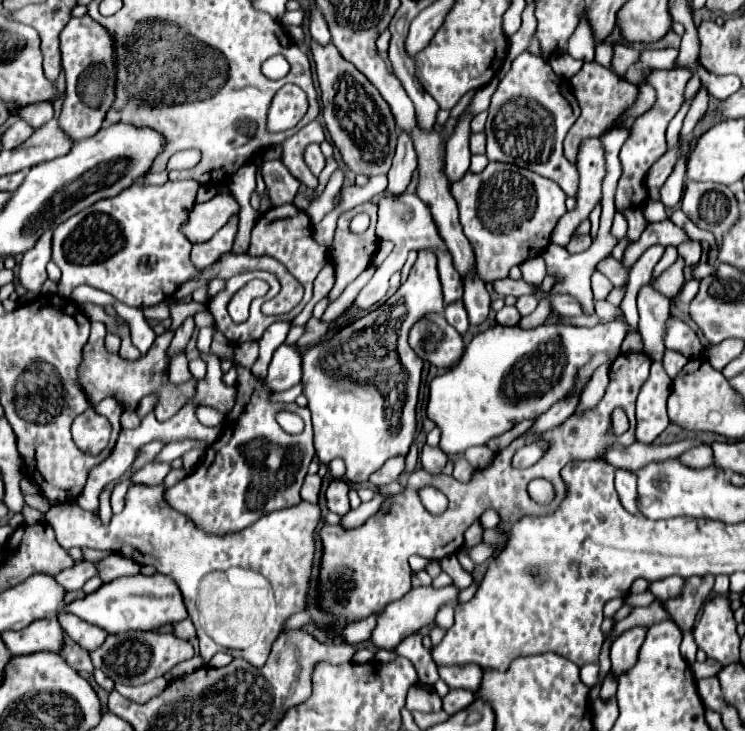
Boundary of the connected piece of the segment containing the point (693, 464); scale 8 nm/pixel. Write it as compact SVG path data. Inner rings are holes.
M698 444L698 446L694 446L694 450L684 452L680 456L680 462L684 462L690 468L706 468L706 466L714 464L712 452L710 452L708 444Z

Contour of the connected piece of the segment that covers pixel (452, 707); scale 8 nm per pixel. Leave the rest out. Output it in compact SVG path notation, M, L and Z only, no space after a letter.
M450 690L444 698L444 712L446 714L456 714L460 710L464 710L466 706L470 706L474 702L474 694L470 690Z

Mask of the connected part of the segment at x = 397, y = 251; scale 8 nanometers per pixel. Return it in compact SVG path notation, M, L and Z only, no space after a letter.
M400 194L400 196L384 196L378 202L378 226L376 226L376 234L380 240L390 240L394 244L394 250L390 252L390 256L382 262L382 266L376 268L376 274L372 276L372 280L364 286L364 290L360 292L360 296L356 298L354 306L360 310L368 310L370 306L374 306L382 296L386 296L388 290L388 280L390 276L402 268L404 258L410 250L420 250L420 248L436 248L446 252L446 246L442 244L442 238L438 236L438 228L430 216L430 210L426 208L426 204L416 196L416 194Z

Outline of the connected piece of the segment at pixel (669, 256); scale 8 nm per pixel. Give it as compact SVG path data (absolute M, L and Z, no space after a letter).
M673 246L666 247L662 258L660 259L660 261L653 270L651 280L655 280L656 278L658 278L658 276L660 276L660 274L662 274L664 270L666 270L676 262L677 258L678 258L677 248Z

